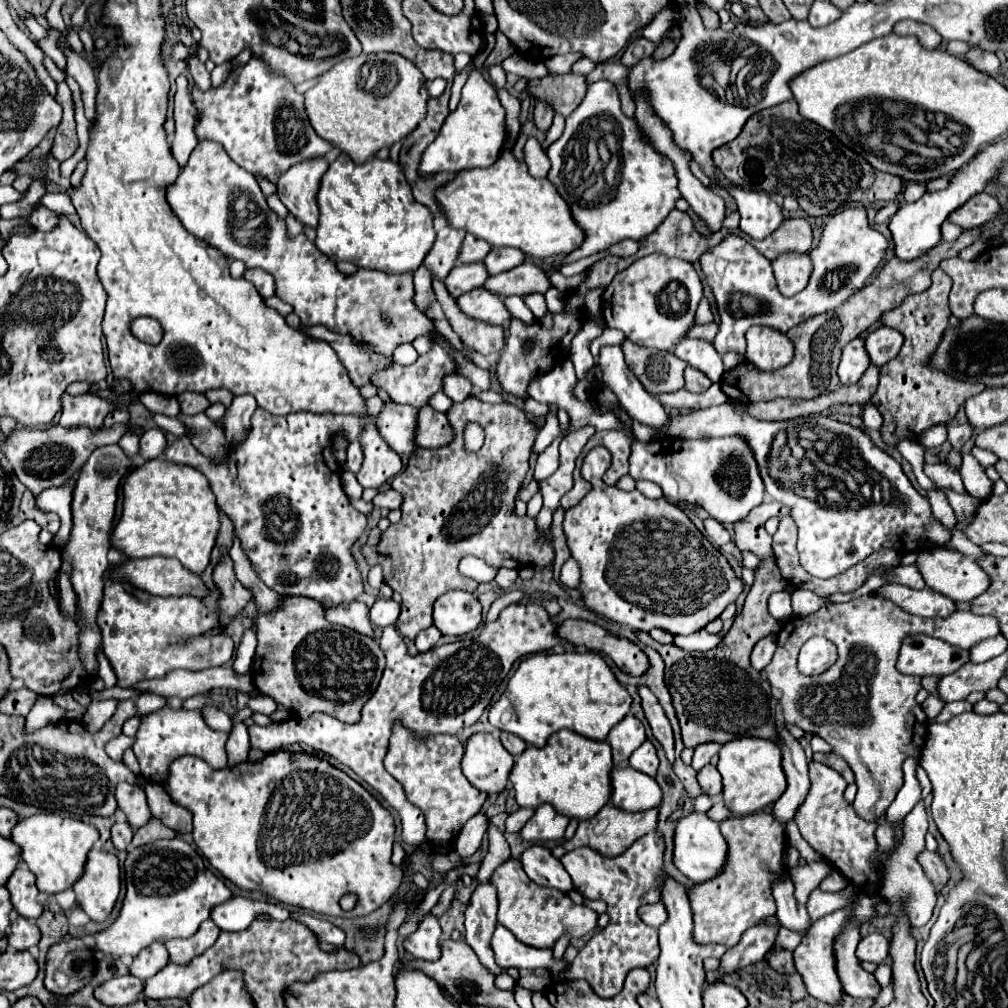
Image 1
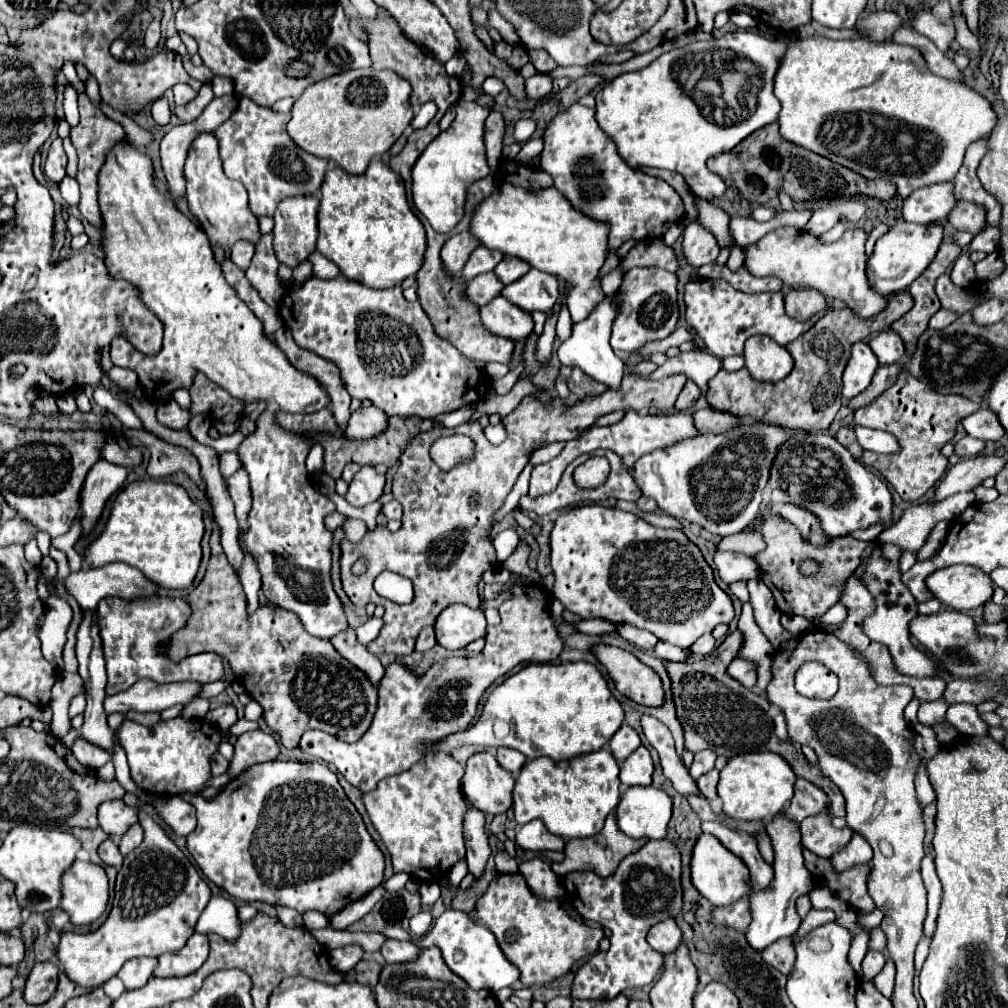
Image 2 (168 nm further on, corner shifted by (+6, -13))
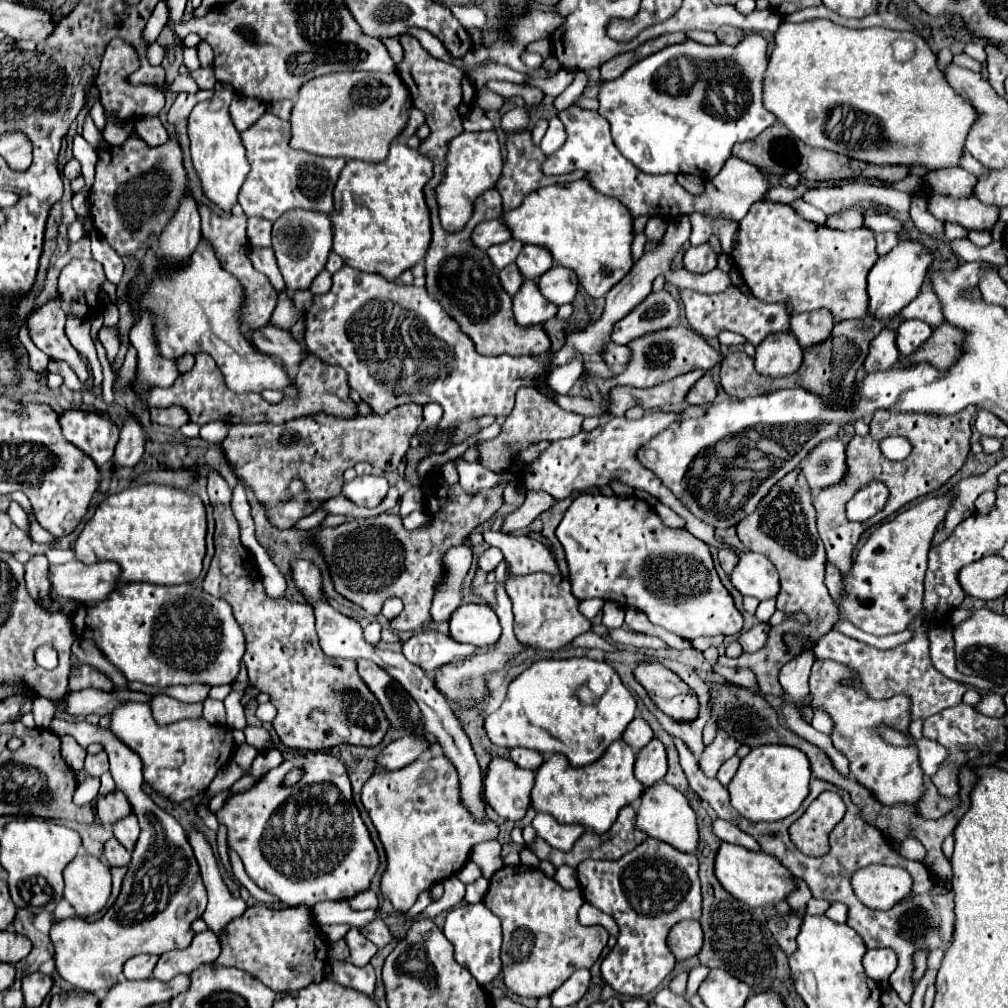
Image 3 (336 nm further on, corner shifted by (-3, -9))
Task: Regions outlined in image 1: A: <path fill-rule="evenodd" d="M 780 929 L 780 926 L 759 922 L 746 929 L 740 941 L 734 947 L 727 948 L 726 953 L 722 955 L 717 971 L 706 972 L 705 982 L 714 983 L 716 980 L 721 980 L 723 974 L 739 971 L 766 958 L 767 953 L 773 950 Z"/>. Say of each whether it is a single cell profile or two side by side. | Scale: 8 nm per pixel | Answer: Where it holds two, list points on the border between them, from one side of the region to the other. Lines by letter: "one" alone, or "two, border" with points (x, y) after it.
A: one

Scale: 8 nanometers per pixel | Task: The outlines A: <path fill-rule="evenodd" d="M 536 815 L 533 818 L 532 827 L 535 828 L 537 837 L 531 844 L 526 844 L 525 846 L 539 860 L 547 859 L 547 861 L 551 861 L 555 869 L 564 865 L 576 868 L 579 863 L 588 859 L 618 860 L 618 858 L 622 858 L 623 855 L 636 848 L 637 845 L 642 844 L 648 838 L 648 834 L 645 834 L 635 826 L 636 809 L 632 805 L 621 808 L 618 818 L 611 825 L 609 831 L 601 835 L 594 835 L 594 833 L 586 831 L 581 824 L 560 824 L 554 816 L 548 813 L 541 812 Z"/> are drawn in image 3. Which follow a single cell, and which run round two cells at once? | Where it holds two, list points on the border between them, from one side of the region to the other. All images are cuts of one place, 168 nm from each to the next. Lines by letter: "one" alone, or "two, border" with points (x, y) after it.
A: two, border (586, 831), (568, 850), (557, 849), (541, 837), (537, 837)

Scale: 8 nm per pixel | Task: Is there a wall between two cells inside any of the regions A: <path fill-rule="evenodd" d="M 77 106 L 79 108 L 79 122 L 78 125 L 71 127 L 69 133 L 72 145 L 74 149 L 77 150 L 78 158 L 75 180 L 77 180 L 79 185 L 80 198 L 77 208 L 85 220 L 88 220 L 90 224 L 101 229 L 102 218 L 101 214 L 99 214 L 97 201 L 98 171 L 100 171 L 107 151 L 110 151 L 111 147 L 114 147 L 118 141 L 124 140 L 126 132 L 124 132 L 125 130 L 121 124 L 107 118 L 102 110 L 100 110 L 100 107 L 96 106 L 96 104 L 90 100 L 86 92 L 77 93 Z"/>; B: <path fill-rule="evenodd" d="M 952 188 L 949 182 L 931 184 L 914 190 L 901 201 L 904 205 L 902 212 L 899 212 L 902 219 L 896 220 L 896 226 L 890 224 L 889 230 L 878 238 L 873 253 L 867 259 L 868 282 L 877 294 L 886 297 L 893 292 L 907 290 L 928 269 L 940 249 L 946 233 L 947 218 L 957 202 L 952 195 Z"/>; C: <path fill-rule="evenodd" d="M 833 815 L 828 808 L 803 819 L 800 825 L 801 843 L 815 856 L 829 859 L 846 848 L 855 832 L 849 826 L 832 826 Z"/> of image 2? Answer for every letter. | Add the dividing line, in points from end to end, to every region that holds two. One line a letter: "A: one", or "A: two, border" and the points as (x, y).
A: one
B: two, border (902, 218), (922, 224), (934, 221), (942, 221), (945, 224)
C: one

